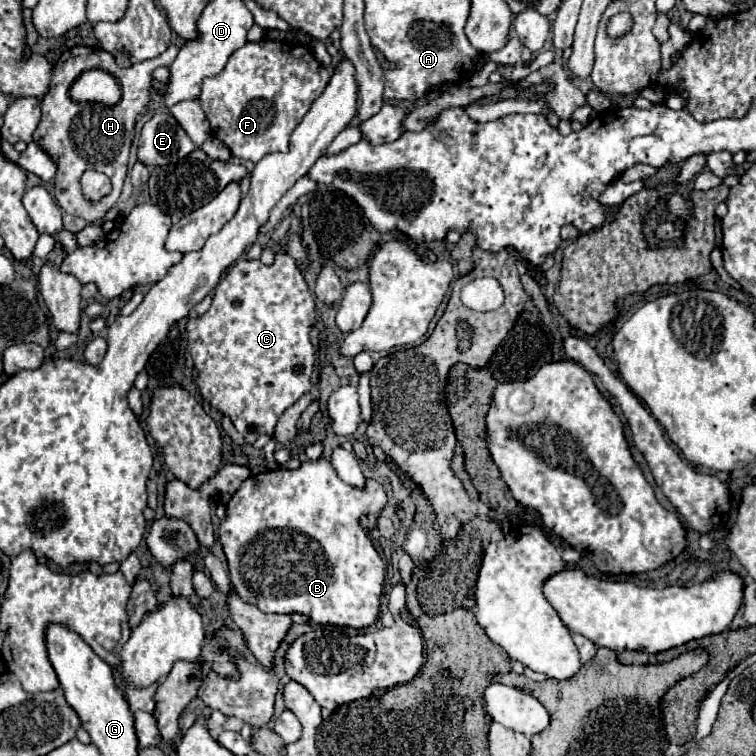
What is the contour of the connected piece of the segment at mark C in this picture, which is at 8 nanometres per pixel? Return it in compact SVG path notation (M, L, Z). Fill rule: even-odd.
M275 254L271 266L261 260L237 260L227 270L225 278L219 280L213 292L211 308L199 318L189 318L189 352L195 368L199 370L199 392L213 408L231 418L247 444L253 444L261 434L273 434L279 416L307 390L311 390L309 380L315 366L315 348L309 332L315 318L315 298L297 262L289 254Z

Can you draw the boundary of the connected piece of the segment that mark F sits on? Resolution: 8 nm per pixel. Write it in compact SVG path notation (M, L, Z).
M263 38L259 42L247 42L243 48L235 50L231 54L227 66L223 68L223 72L219 72L213 78L205 78L199 102L201 102L205 116L211 122L213 136L219 138L221 142L225 142L233 156L251 160L257 164L269 152L287 152L289 136L291 136L295 124L299 124L299 120L303 120L303 116L311 108L313 100L317 100L321 96L327 82L329 82L327 68L315 60L315 56L307 44L289 40L289 48L287 48L279 40Z

